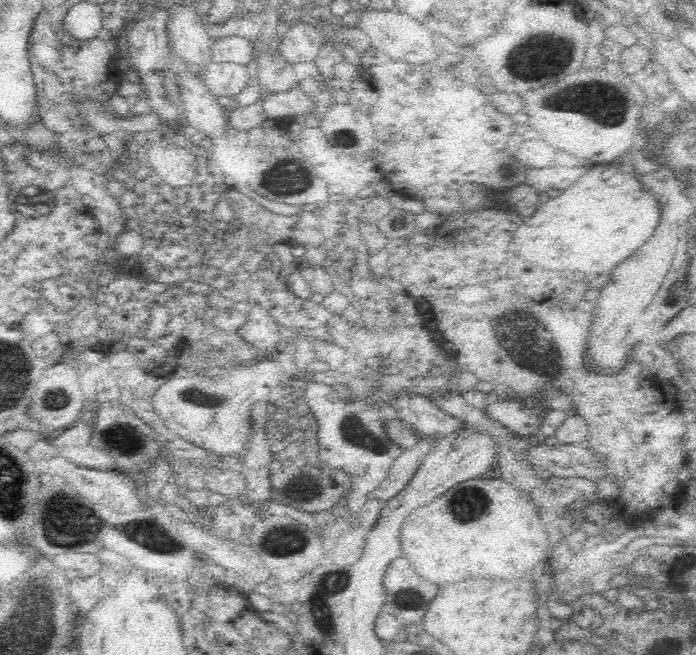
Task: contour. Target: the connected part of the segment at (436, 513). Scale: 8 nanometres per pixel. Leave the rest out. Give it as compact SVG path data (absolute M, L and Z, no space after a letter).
M492 475L482 479L467 480L457 484L454 488L450 488L450 490L447 490L442 496L435 498L430 504L421 506L406 516L399 534L401 557L404 557L416 571L416 574L426 580L431 587L432 582L444 586L444 584L452 584L456 580L466 580L466 578L507 578L525 573L539 573L542 564L551 552L548 550L548 535L545 531L545 525L541 522L540 512L542 511L540 508L537 508L535 502L530 500L525 494L522 494L514 485L505 483Z

